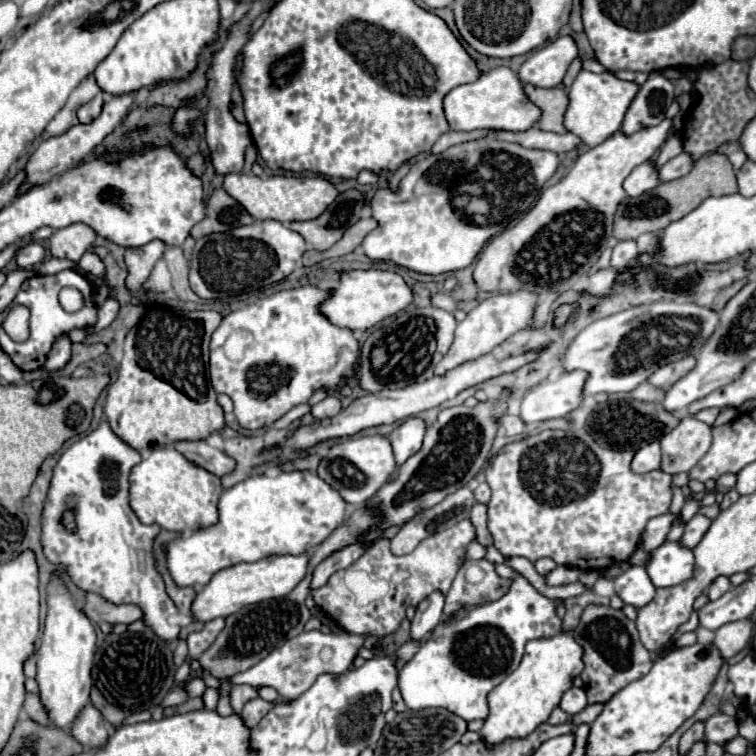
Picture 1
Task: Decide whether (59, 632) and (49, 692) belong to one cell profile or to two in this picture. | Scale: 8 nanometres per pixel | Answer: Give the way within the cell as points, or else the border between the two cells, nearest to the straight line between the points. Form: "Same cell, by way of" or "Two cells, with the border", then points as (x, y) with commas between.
Same cell, by way of (53, 665), (47, 692)

